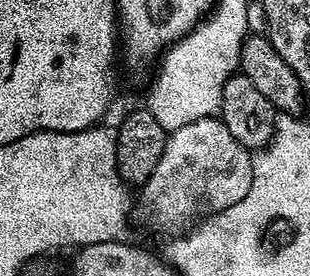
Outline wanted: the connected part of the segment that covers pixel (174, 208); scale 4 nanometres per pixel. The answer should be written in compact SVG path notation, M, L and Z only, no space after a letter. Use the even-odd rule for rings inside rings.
M208 116L199 122L191 122L179 130L168 133L163 150L163 158L159 158L159 166L151 170L151 178L140 185L141 205L136 205L135 212L153 232L173 232L169 234L185 234L206 216L214 216L216 212L235 206L251 190L253 177L253 156L250 149L235 142L231 130L219 118Z

